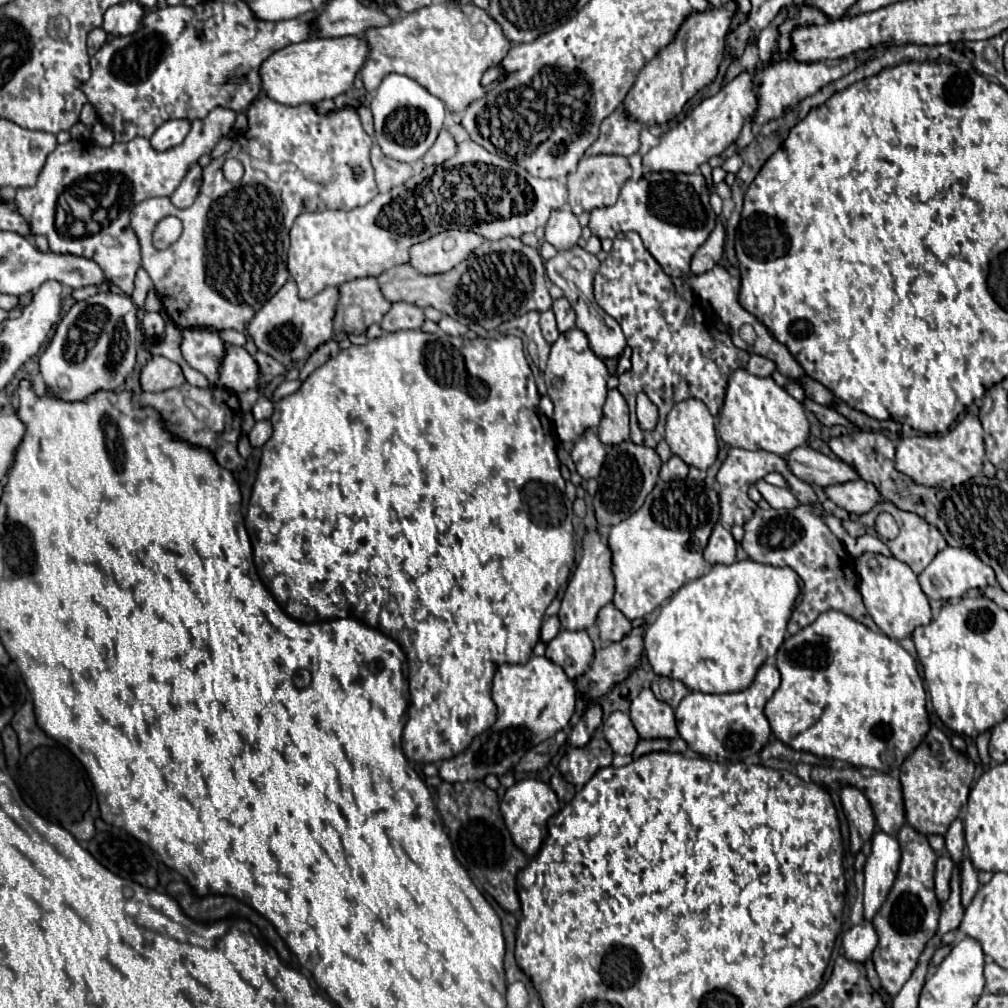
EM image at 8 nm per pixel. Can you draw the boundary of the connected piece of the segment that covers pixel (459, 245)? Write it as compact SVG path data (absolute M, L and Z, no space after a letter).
M444 231L424 243L414 245L410 249L410 265L420 275L448 273L482 243L484 239L474 231Z

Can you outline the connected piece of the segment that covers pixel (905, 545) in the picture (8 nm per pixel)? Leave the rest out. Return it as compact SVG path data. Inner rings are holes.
M888 501L878 503L878 505L876 505L870 513L866 513L866 515L850 515L850 517L852 517L852 519L858 519L860 523L864 523L870 535L880 537L882 543L886 543L886 545L890 547L892 555L894 555L898 561L906 563L916 575L922 573L922 571L932 563L932 559L934 559L940 551L944 551L944 549L948 547L948 543L944 543L944 535L940 535L938 527L932 527L930 523L926 523L924 519L920 519L920 515L912 515L912 513L908 513L908 511L900 511L896 505L892 505L892 503L888 503ZM880 513L890 513L890 515L896 519L898 529L900 529L900 533L898 533L896 539L884 539L884 537L880 537L880 535L876 533L874 523L876 523L876 517L878 517Z

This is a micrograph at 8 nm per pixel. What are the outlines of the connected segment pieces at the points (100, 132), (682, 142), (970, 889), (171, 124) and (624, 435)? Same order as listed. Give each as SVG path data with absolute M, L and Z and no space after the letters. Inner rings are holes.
M96 123L96 125L92 127L90 137L92 137L92 141L94 141L96 145L100 145L100 147L110 147L110 145L114 143L112 131L110 131L108 127L104 127L102 123Z
M742 73L736 79L732 79L726 87L722 87L718 95L704 99L682 123L678 123L678 127L670 129L660 137L660 143L642 157L644 159L642 175L650 175L656 171L694 173L702 163L706 163L714 155L720 155L736 141L742 125L752 117L754 109L756 109L756 97L754 97L752 73Z
M964 855L960 861L960 887L962 887L962 905L964 907L972 901L978 885L980 885L978 883L978 871L970 863L970 859Z
M178 119L178 121L166 121L156 129L156 133L150 137L150 143L156 151L168 151L172 147L178 147L190 131L190 121Z
M618 389L608 391L608 399L604 405L604 417L598 425L598 437L604 445L616 445L630 439L630 413L624 397Z

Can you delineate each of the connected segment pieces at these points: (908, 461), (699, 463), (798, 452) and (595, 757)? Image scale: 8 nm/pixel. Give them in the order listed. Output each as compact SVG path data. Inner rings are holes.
M966 415L946 435L921 435L900 439L896 447L896 469L908 475L914 483L924 487L954 487L966 483L982 471L984 461L984 439L982 425L976 417Z
M686 399L672 407L666 417L666 441L674 455L678 455L686 465L698 469L708 469L718 455L718 437L714 429L714 417L700 399Z
M808 445L794 449L786 455L786 459L792 473L810 485L816 483L822 487L830 487L860 479L860 475L856 475L856 469L848 467L848 463L844 463L842 459L830 459L810 449Z
M594 737L588 745L570 749L560 761L560 773L566 781L570 781L576 791L584 787L584 783L600 769L612 765L612 749L604 737Z

